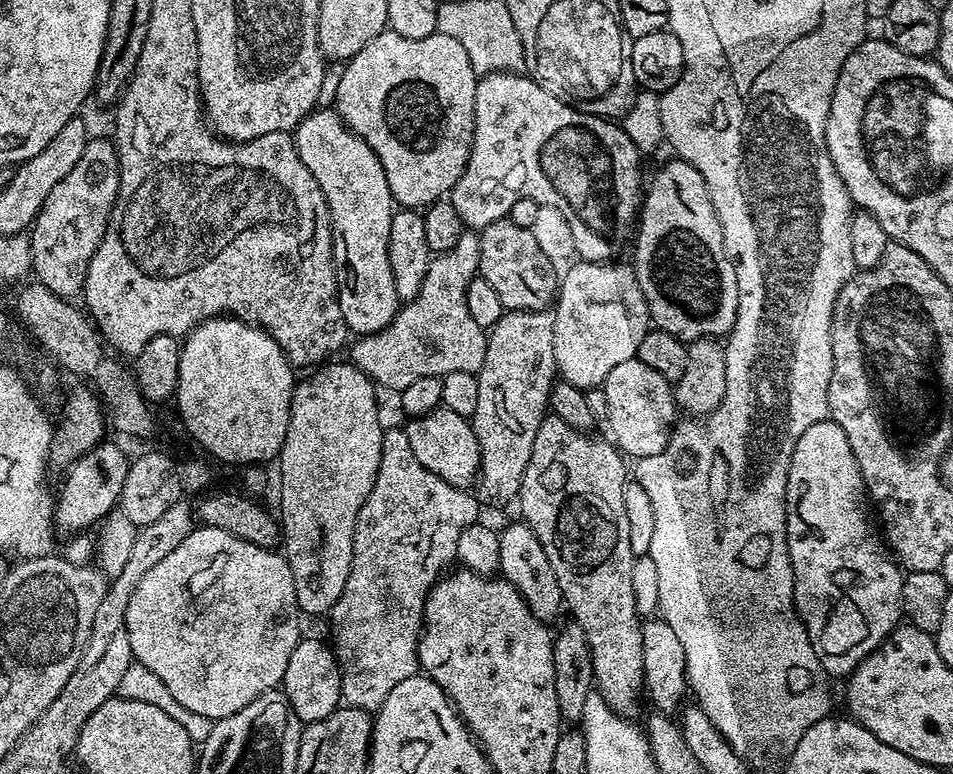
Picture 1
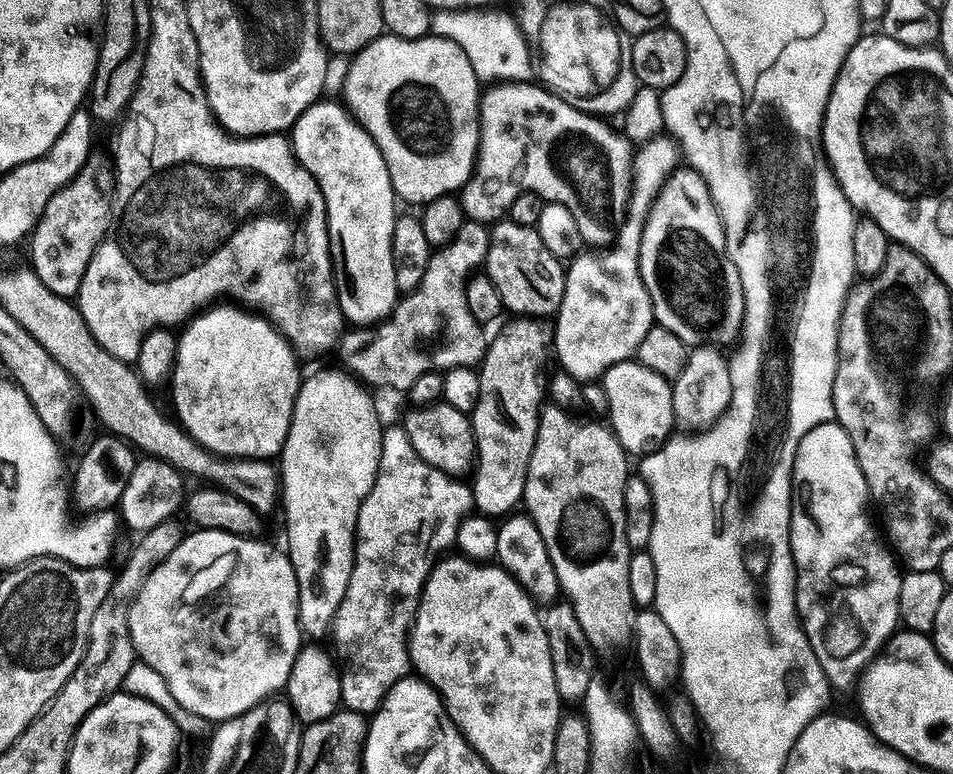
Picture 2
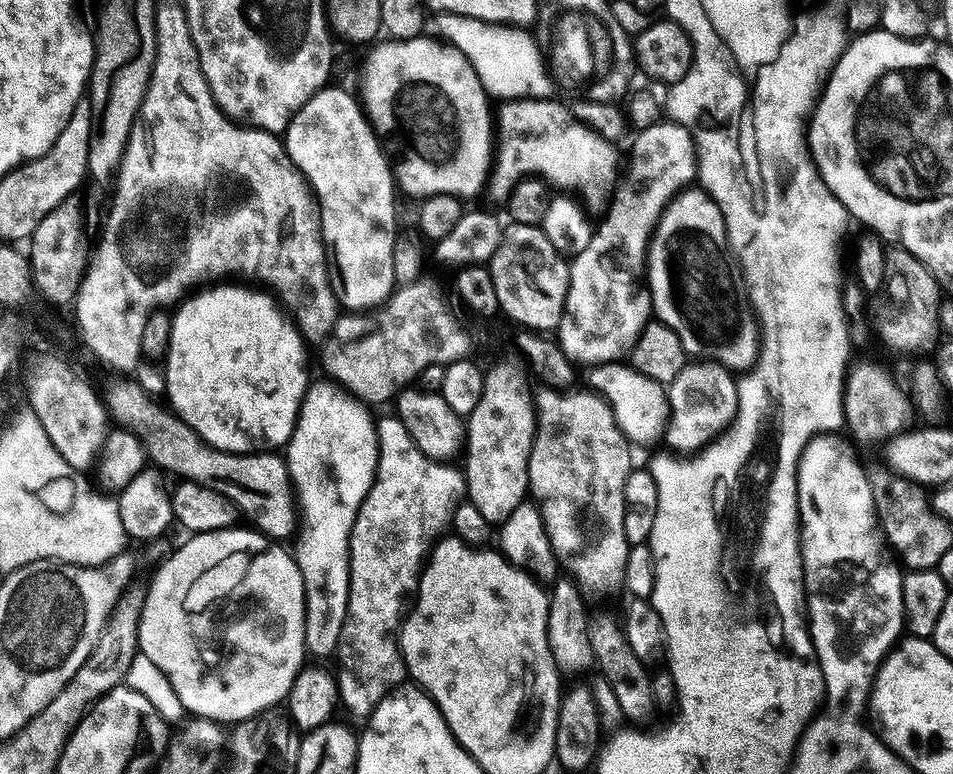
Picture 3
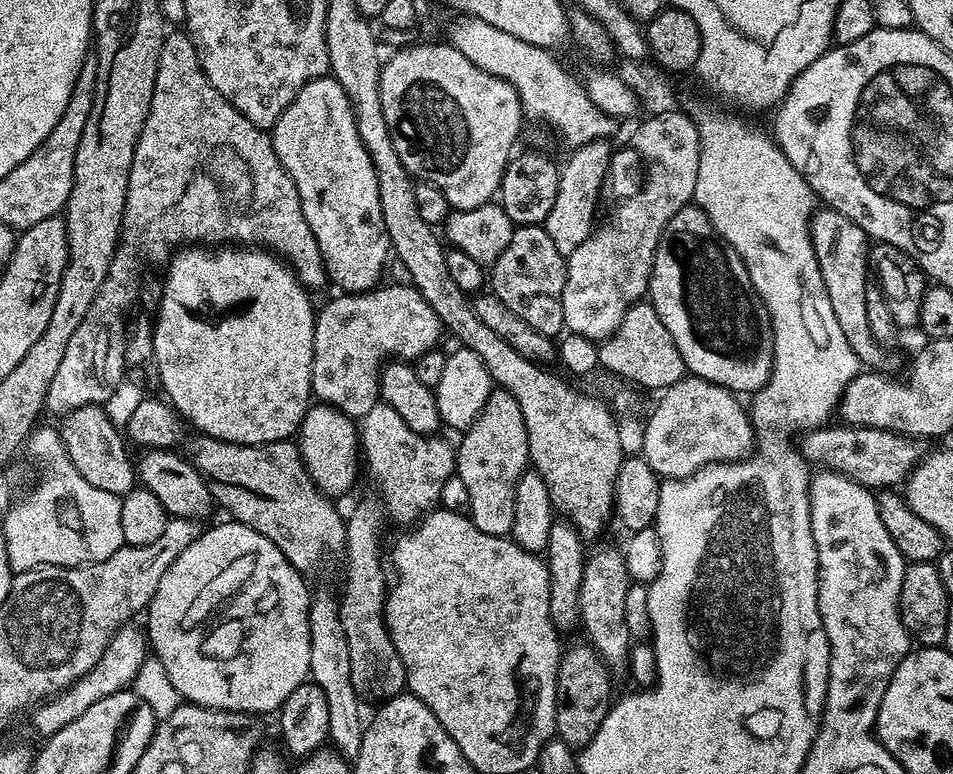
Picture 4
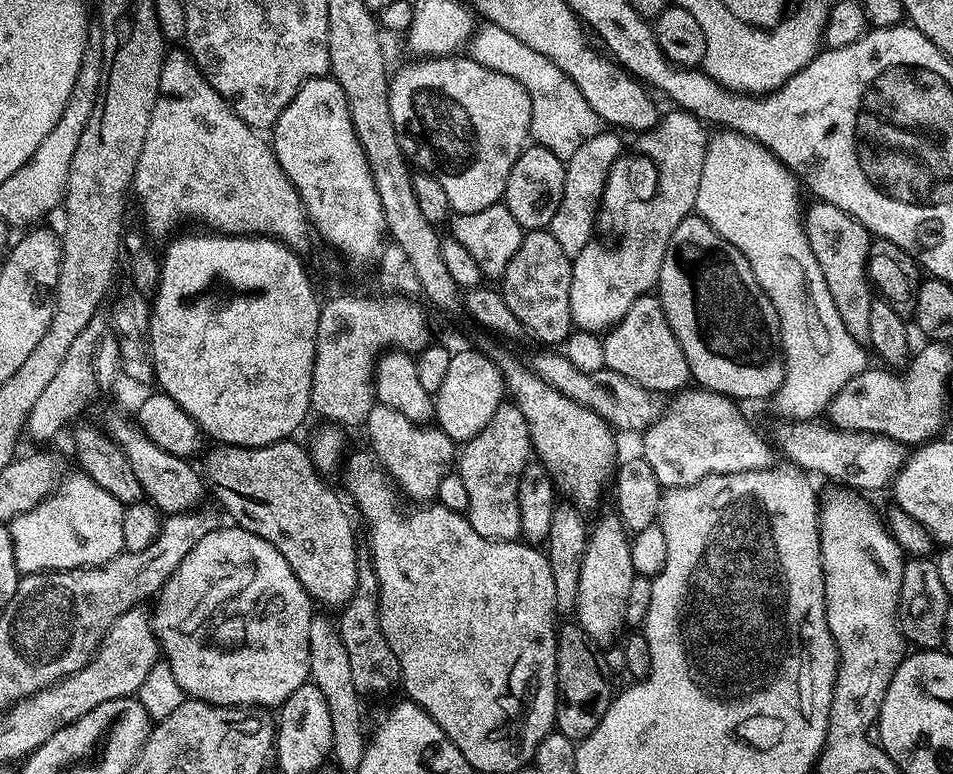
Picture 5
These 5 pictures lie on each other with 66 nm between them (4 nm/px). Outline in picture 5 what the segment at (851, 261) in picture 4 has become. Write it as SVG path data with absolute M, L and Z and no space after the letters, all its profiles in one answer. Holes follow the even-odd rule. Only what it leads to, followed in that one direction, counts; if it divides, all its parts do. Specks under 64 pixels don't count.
M816 200L802 216L804 233L810 242L818 266L822 266L822 278L830 289L830 298L834 298L834 307L846 325L846 330L855 340L867 341L870 334L870 310L874 301L874 288L870 283L868 256L874 237L867 226L858 222L846 210L827 204L825 200Z

